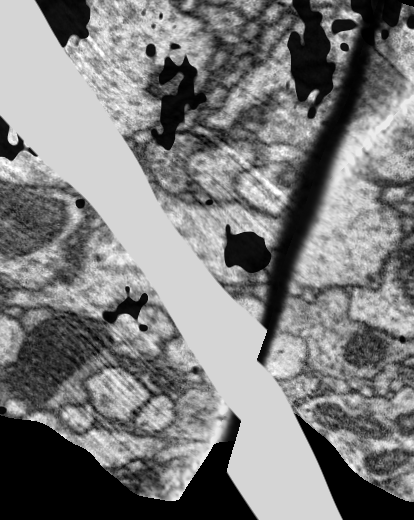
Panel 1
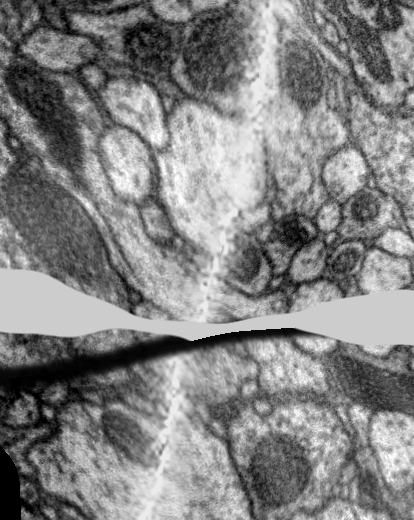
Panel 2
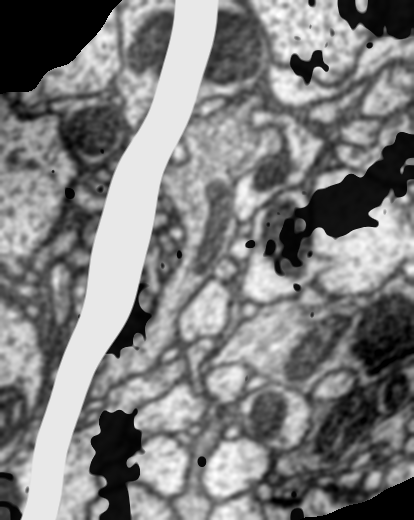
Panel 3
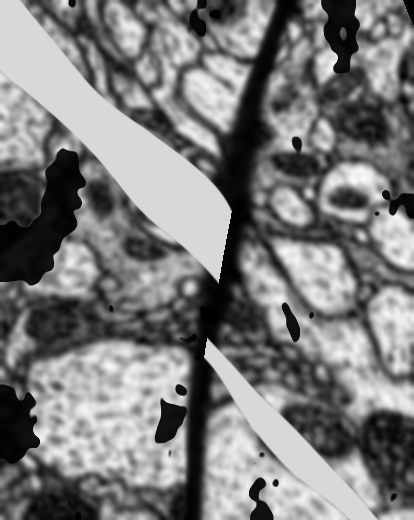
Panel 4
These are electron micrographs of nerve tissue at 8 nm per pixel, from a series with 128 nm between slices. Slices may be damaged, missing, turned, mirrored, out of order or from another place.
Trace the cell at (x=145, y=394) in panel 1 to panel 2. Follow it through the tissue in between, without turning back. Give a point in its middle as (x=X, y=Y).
(x=382, y=275)

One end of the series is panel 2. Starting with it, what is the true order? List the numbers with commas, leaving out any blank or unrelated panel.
2, 1, 4, 3

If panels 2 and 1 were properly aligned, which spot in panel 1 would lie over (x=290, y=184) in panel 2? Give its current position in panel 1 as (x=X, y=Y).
(x=301, y=305)

